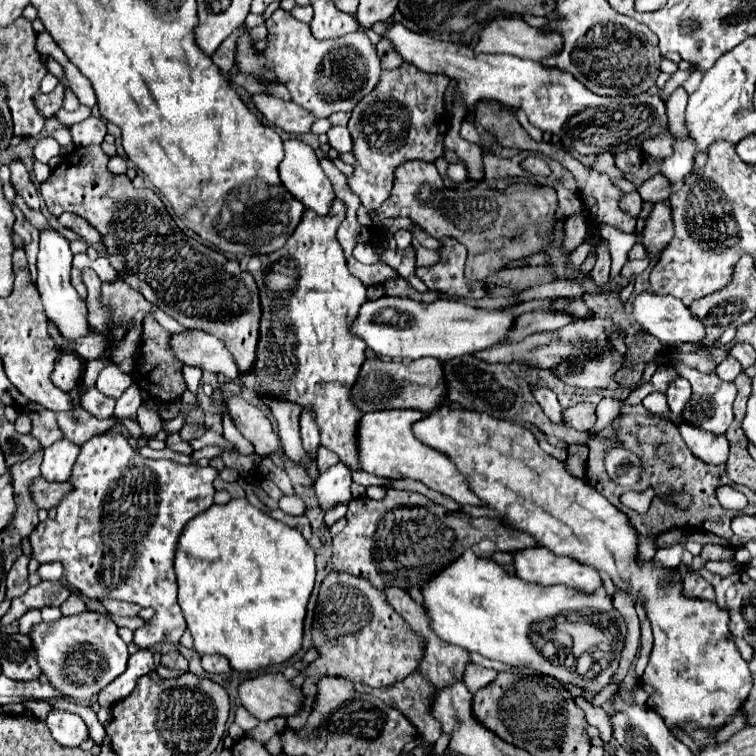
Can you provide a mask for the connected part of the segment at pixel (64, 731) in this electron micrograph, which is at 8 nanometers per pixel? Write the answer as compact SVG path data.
M51 710L47 716L47 726L61 746L81 746L89 738L89 730L83 718L71 712Z

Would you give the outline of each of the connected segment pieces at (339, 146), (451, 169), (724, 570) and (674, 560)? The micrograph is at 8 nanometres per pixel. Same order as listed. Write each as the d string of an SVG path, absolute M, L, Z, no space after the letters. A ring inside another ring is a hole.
M333 126L327 132L327 138L329 138L329 146L335 148L337 152L349 152L353 148L351 136L349 136L349 132L347 132L345 126Z
M450 163L447 166L447 178L451 182L467 182L469 180L467 178L467 168L465 168L463 163Z
M709 561L705 564L705 568L710 572L727 577L737 572L740 569L740 565L736 561L732 563L727 561Z
M673 546L673 548L659 548L655 554L655 560L661 564L667 564L669 568L677 568L681 562L683 546Z

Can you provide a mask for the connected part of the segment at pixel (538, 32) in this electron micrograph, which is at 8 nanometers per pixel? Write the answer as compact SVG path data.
M513 16L513 18L497 18L493 20L479 38L479 44L475 46L474 52L477 54L497 54L497 52L505 52L505 54L513 54L519 58L529 58L529 60L545 60L549 56L553 56L555 52L561 52L563 48L563 36L559 32L545 32L543 28L535 28L529 26L523 18Z

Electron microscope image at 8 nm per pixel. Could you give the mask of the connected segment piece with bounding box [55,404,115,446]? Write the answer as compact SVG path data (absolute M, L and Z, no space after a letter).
M79 404L73 406L73 410L69 412L57 412L55 414L59 430L63 432L63 438L71 440L73 444L83 444L87 440L91 440L97 434L107 432L115 420L107 418L107 420L99 420L95 416L91 416L87 410L83 410Z

